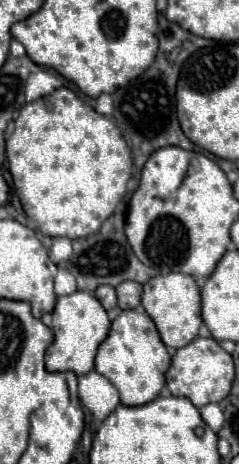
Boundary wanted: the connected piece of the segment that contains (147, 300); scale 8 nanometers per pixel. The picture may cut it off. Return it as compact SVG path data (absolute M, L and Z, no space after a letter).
M170 271L166 274L159 274L143 284L143 300L141 306L149 314L149 318L155 322L161 340L169 348L181 348L187 346L191 340L197 338L201 320L201 292L193 276L181 274L181 272Z

